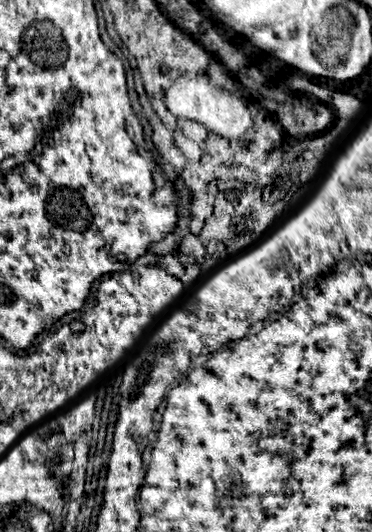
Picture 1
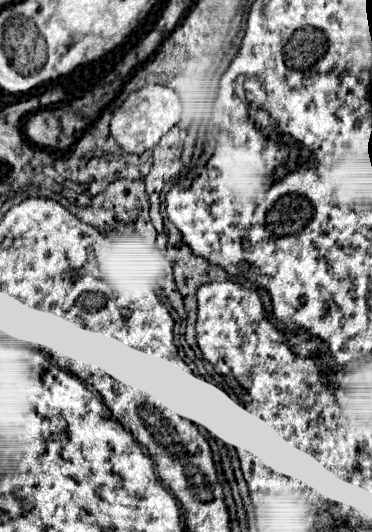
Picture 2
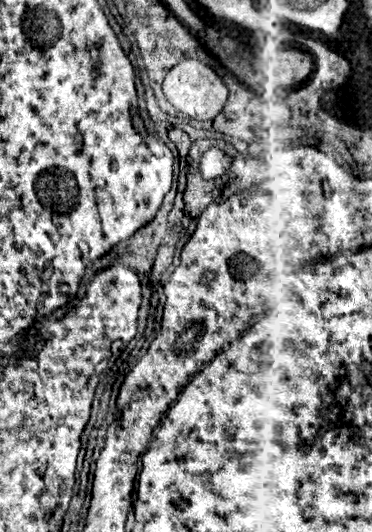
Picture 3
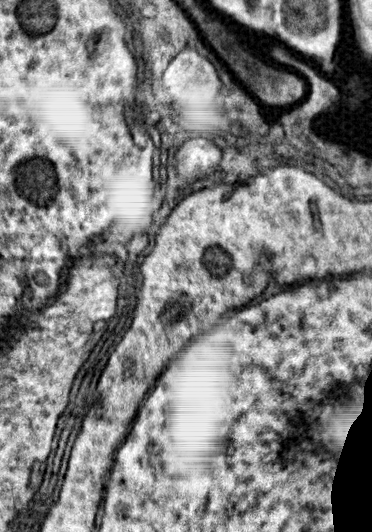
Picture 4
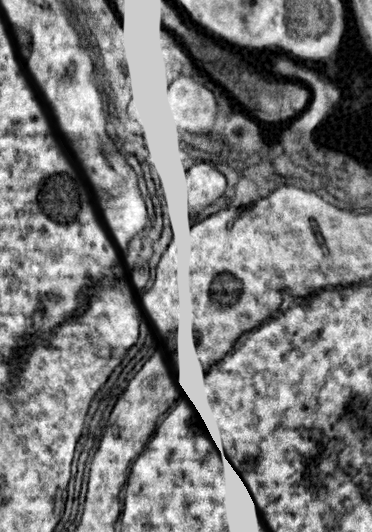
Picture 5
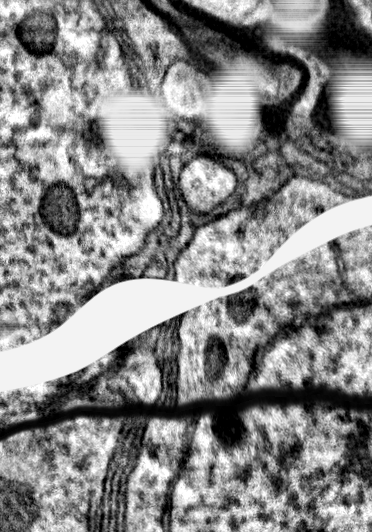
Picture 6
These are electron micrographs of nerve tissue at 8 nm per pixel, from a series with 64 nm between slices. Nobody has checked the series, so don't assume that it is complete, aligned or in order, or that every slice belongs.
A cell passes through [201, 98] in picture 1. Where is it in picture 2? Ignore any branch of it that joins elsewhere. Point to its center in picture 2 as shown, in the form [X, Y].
[143, 118]

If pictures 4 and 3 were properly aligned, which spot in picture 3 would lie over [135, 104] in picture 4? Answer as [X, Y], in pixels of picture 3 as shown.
[144, 113]

